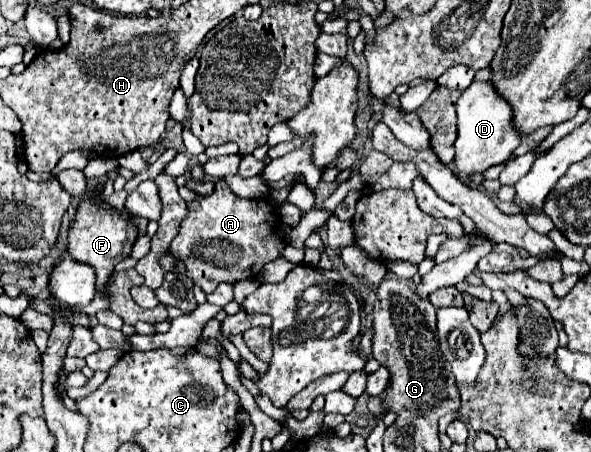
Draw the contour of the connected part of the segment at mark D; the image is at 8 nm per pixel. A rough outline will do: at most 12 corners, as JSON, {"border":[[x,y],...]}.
{"border":[[488,82],[458,104],[456,168],[482,174],[518,148],[512,108]]}

